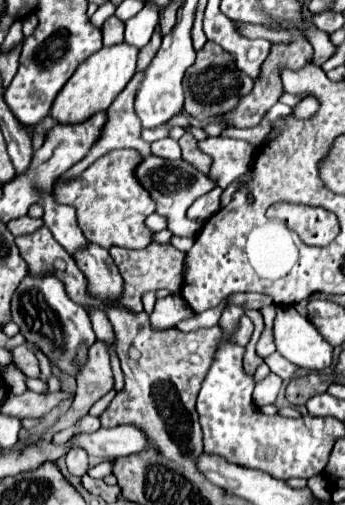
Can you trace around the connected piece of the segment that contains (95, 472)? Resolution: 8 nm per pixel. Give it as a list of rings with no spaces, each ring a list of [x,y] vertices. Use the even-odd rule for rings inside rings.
[[[103,461],[88,470],[88,475],[95,479],[103,479],[105,476],[112,474],[112,462],[111,461]]]

